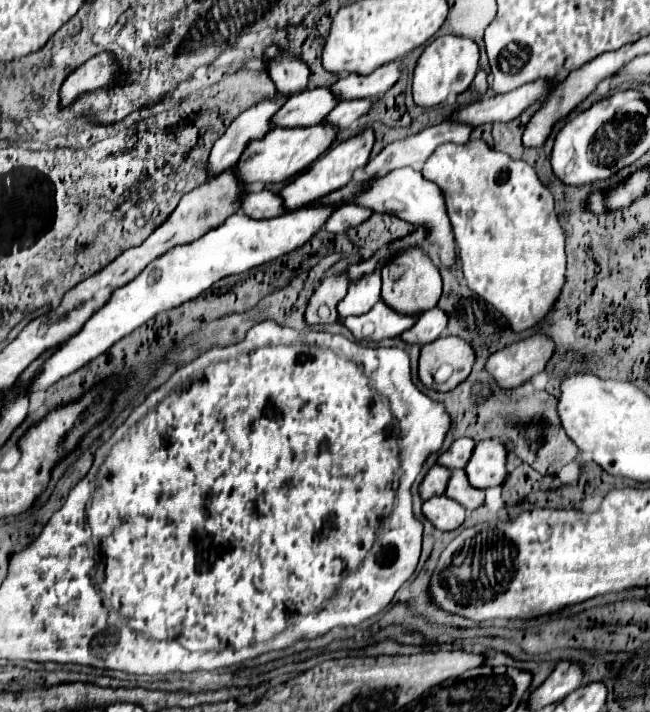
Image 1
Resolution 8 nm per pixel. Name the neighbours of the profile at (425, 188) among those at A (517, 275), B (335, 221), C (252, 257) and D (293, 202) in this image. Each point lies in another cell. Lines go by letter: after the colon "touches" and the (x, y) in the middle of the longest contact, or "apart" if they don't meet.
A: touches (444, 204)
B: touches (357, 204)
C: touches (326, 204)
D: touches (332, 191)

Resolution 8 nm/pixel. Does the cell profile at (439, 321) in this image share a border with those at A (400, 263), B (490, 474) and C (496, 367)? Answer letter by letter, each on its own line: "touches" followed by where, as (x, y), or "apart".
A: touches (425, 310)
B: apart
C: apart

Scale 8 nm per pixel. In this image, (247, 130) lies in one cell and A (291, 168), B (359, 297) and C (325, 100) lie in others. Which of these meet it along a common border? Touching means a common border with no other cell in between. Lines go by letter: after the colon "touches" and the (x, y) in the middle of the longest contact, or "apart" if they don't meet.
A: touches (248, 143)
B: apart
C: touches (275, 112)

